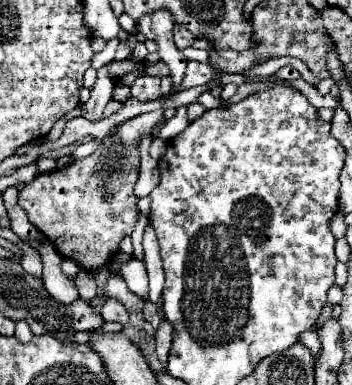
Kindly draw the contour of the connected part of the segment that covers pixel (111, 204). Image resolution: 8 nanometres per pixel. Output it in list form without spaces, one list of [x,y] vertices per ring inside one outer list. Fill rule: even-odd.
[[[155,110],[155,112],[147,112],[141,114],[133,120],[127,120],[119,126],[119,130],[115,132],[115,136],[107,136],[103,138],[99,150],[95,150],[95,154],[91,154],[89,158],[77,160],[73,166],[55,170],[55,172],[47,172],[47,174],[37,174],[29,184],[25,184],[25,188],[19,192],[19,204],[25,208],[25,212],[29,214],[29,220],[33,226],[37,226],[39,232],[43,232],[57,248],[57,252],[63,258],[71,258],[73,262],[77,262],[83,270],[97,270],[105,264],[109,264],[119,250],[119,242],[129,236],[135,228],[137,222],[137,198],[133,194],[133,186],[139,178],[137,174],[137,166],[139,166],[139,140],[145,134],[153,134],[155,126],[165,120],[163,118],[163,110]],[[109,192],[113,198],[105,200],[103,194]]]

